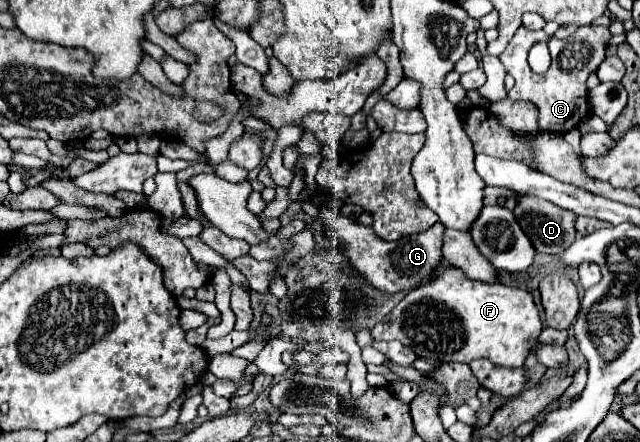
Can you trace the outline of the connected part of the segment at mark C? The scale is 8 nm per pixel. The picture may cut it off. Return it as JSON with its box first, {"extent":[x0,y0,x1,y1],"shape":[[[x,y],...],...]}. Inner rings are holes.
{"extent":[500,26,610,134],"shape":[[[520,26],[516,30],[514,38],[510,40],[508,48],[500,54],[500,60],[506,66],[508,74],[514,76],[514,80],[516,80],[516,86],[508,92],[508,98],[510,100],[530,100],[532,104],[540,104],[542,130],[558,132],[558,134],[570,132],[590,114],[586,78],[594,70],[598,70],[598,66],[606,58],[608,38],[610,38],[608,26],[582,26],[566,40],[558,40],[544,32],[534,32],[534,30]],[[540,40],[544,40],[548,44],[550,54],[552,54],[552,66],[548,68],[546,74],[536,74],[528,66],[528,52]]]}

